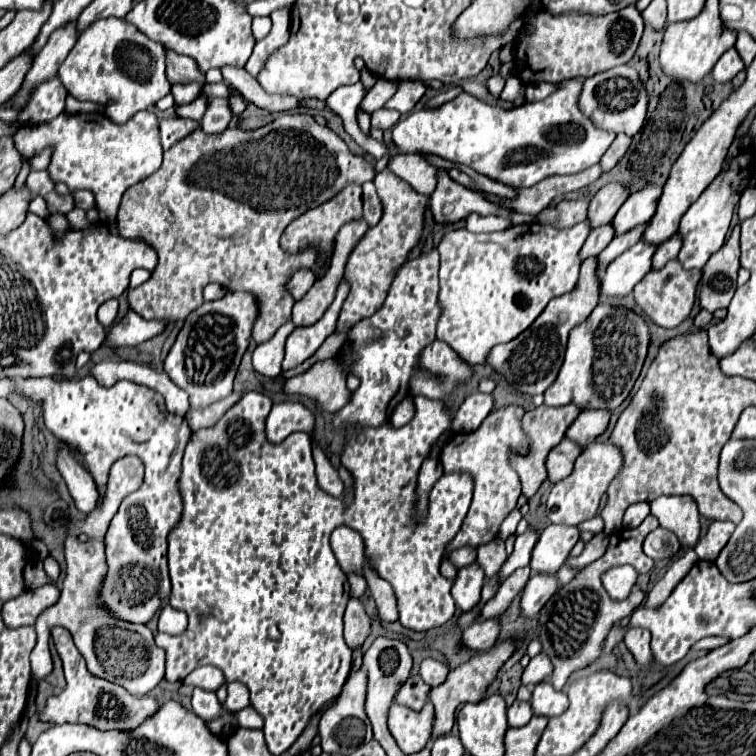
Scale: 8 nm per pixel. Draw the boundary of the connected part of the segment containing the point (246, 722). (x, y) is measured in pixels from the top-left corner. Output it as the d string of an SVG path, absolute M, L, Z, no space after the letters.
M245 707L243 711L235 713L237 721L241 727L245 729L262 729L263 728L263 717L253 709L253 707Z

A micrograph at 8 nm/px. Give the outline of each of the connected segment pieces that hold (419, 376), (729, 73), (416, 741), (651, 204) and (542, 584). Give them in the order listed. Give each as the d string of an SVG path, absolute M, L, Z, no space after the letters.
M435 341L419 355L419 371L411 379L411 393L447 399L459 381L471 377L469 365L443 341Z
M729 49L729 51L725 51L723 55L721 55L721 59L717 61L717 65L713 67L713 71L711 71L711 75L713 75L713 79L717 81L717 83L727 83L727 81L731 81L739 71L743 71L745 69L745 63L741 61L741 57L739 57L739 53L737 53L737 49Z
M393 703L389 711L389 731L405 755L413 755L415 751L421 751L423 745L427 745L431 739L433 721L435 711L431 703L427 703L419 713L397 703Z
M649 183L643 189L631 193L613 219L615 233L621 235L639 223L647 223L651 219L651 215L655 215L655 207L659 203L661 191L663 191L663 187Z
M533 575L525 587L523 599L521 599L521 613L525 617L533 617L541 611L541 607L555 595L559 589L559 581L555 575Z

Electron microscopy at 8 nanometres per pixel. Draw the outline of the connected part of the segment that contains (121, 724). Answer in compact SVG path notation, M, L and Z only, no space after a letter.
M53 627L51 637L55 641L55 649L63 661L63 673L67 679L67 687L63 693L53 695L45 701L45 707L39 711L39 721L61 725L61 723L83 723L89 727L95 727L99 731L131 731L139 727L139 723L145 723L155 711L159 709L157 701L149 695L145 697L133 697L123 687L109 683L105 679L95 679L87 667L83 655L73 645L71 633L63 627Z

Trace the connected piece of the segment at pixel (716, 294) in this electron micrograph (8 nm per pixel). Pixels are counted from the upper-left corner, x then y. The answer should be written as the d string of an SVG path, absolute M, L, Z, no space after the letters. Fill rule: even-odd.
M739 225L733 227L723 251L711 255L703 267L699 303L707 311L727 309L737 291L739 271Z

